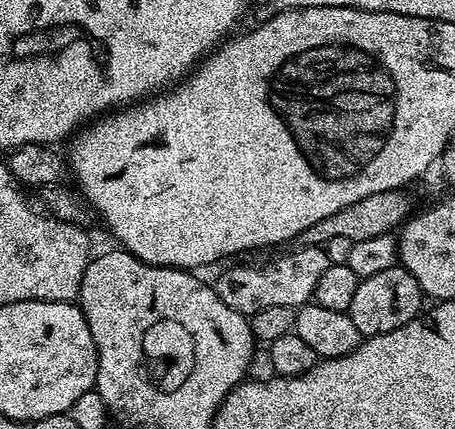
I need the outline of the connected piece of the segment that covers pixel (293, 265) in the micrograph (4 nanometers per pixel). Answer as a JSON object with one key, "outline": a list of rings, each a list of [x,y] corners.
{"outline":[[[300,245],[293,253],[276,257],[265,265],[236,265],[214,281],[214,288],[218,299],[222,299],[226,307],[238,311],[246,318],[265,307],[290,307],[297,310],[315,298],[316,288],[328,264],[328,256],[323,247]]]}

